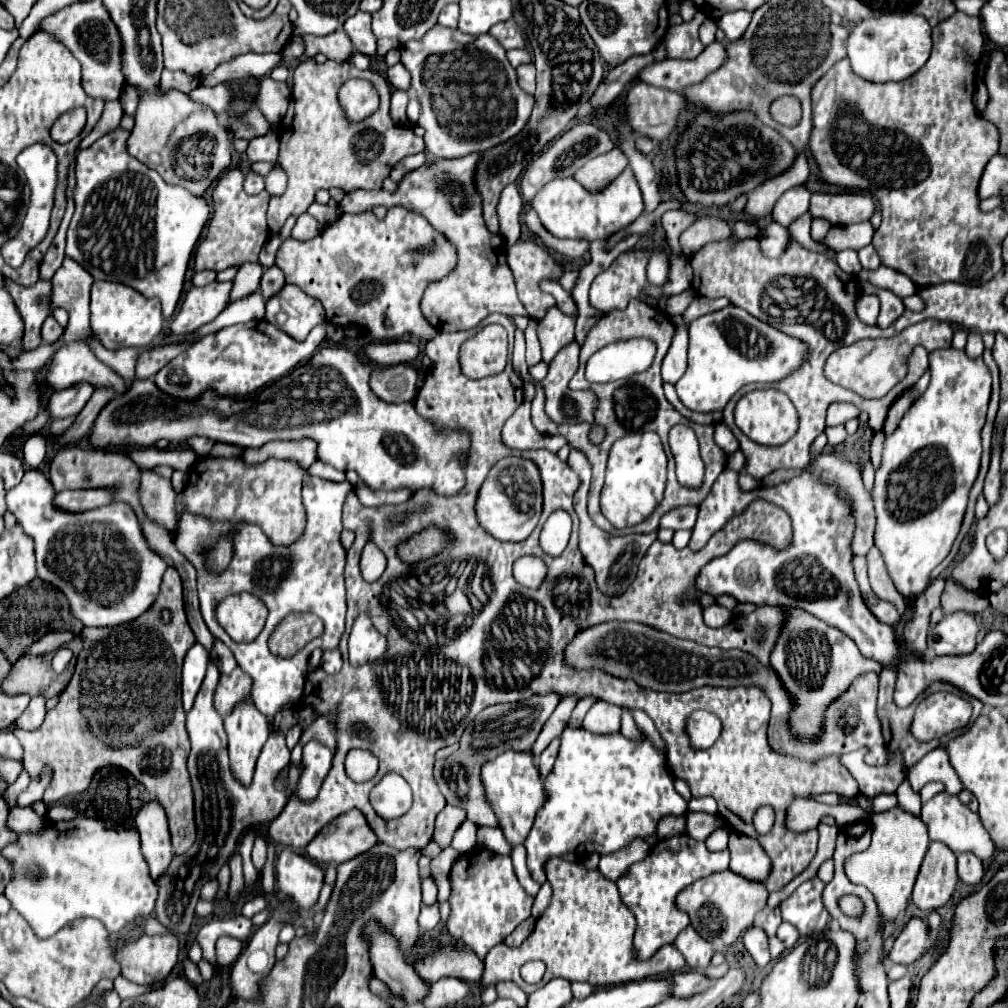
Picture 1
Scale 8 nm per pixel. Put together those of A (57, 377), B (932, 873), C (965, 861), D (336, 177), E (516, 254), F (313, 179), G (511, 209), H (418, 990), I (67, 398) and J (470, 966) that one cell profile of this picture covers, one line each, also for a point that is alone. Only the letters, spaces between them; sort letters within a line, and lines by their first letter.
A
B
C
D F
E
G
H
I
J

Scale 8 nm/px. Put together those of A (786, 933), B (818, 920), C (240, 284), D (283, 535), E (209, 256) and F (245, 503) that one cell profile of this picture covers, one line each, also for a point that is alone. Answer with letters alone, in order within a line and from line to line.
A
B
C
D F
E

